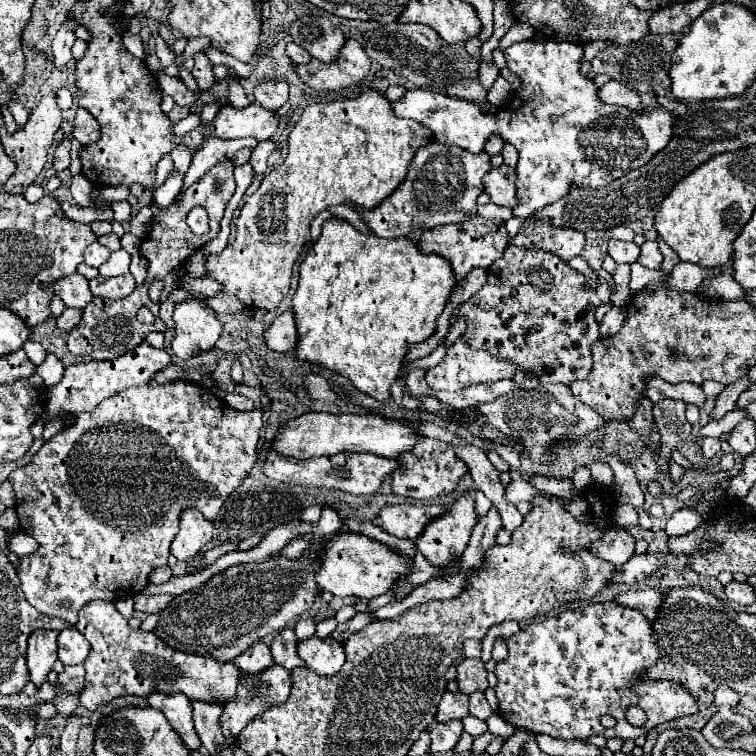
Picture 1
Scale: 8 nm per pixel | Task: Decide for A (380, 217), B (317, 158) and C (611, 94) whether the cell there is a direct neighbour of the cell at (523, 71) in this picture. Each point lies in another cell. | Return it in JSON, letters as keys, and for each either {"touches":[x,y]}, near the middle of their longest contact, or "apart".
{"A":{"touches":[457,146]},"B":{"touches":[412,119]},"C":{"touches":[615,104]}}

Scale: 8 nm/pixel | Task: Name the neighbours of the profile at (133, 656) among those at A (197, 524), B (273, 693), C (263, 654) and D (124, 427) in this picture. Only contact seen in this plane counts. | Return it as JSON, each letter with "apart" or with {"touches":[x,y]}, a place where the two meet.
{"A":"apart","B":{"touches":[235,690]},"C":{"touches":[236,666]},"D":{"touches":[90,601]}}

